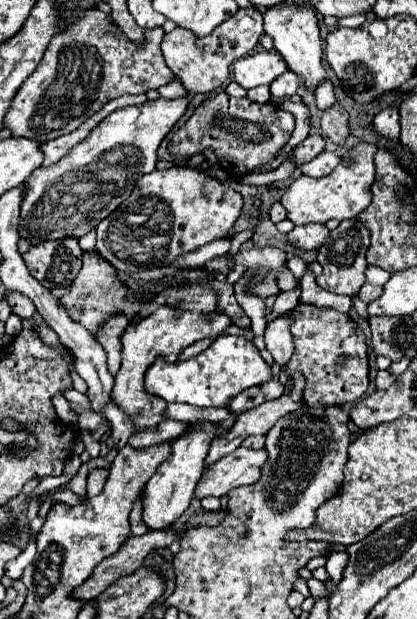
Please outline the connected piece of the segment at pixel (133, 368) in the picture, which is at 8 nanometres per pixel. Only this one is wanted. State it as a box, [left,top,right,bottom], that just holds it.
[111,305,231,433]

